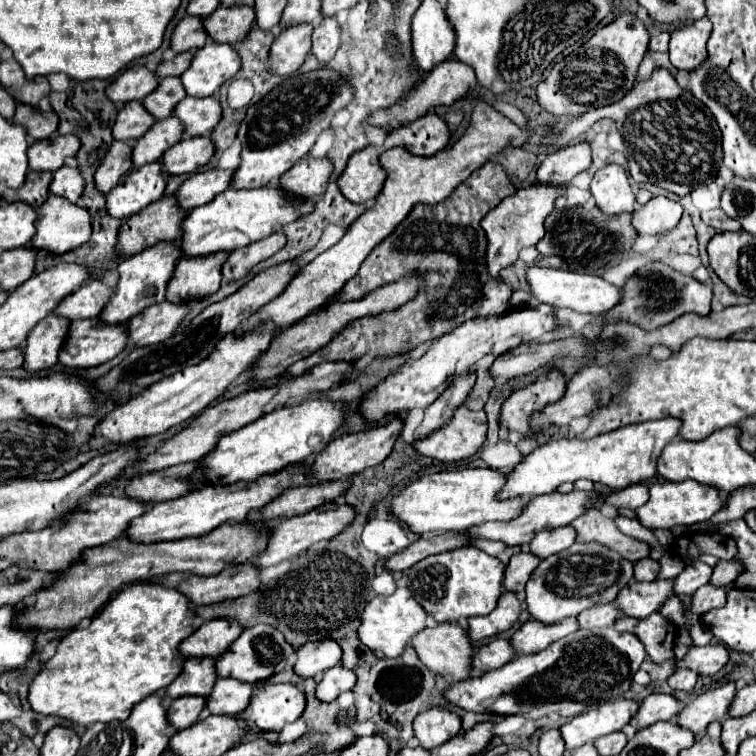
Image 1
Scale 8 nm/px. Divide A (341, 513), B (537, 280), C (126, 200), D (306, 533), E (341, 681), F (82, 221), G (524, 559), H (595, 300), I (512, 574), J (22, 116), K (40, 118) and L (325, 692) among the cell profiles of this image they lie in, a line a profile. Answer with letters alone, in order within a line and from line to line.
A D
B H
C
E L
F
G I
J K

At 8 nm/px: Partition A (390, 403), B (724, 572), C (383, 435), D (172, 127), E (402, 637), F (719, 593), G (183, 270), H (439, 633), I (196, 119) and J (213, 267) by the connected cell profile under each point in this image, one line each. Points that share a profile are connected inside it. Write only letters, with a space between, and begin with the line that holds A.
A
B
C
D
E
F
G J
H
I

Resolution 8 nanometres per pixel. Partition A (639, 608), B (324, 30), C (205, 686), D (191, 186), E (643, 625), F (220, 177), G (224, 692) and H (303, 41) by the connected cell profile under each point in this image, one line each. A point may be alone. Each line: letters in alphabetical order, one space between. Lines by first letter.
A
B
C
D F
E
G
H

